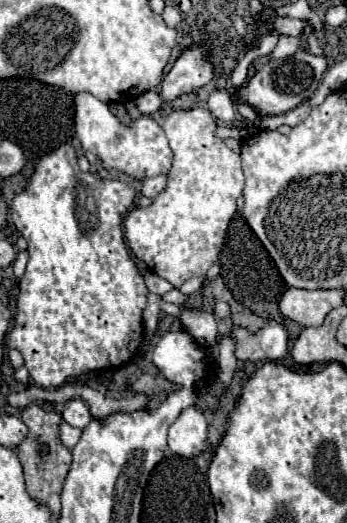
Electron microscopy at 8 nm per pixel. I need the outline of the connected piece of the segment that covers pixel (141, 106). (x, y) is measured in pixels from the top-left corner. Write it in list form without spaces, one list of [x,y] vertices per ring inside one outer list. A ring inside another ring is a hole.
[[[149,90],[137,98],[137,110],[143,116],[151,116],[161,108],[161,98],[155,90]]]

